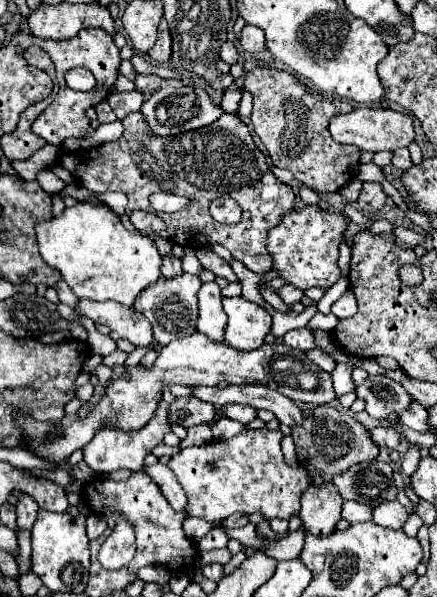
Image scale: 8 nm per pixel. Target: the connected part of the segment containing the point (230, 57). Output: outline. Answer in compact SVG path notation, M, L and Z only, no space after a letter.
M225 41L223 45L221 45L221 51L219 51L219 57L225 61L225 63L229 63L229 65L235 65L237 63L237 49L235 49L235 45L231 43L231 41Z

